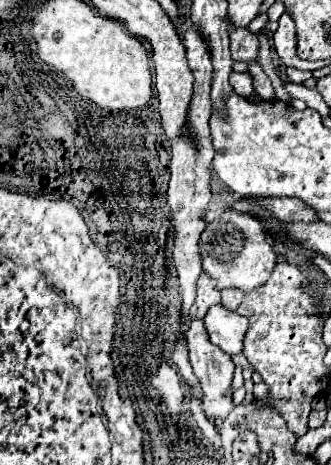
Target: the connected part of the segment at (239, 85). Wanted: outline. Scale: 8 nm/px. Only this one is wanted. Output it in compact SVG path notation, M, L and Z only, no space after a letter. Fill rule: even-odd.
M231 73L229 85L233 85L233 91L245 99L249 99L253 95L253 83L251 83L249 73Z

